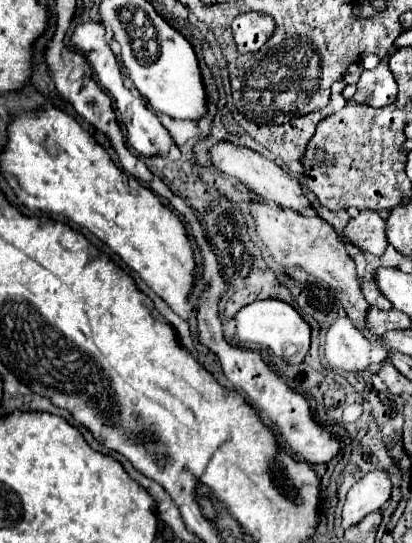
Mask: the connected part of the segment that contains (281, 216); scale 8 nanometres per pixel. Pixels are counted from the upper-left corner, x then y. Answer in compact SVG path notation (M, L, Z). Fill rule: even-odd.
M258 200L252 204L252 216L256 220L256 232L258 232L260 240L268 246L270 254L274 256L274 260L278 264L304 268L308 274L324 280L332 290L336 290L336 298L340 300L340 304L346 310L352 324L362 334L366 334L368 340L380 338L380 336L368 332L364 326L370 304L362 296L362 290L360 290L360 284L356 278L356 270L354 270L354 260L346 254L342 240L338 238L338 234L326 220L322 220L320 216L302 216L302 214L296 214L286 208L276 208L276 206L266 204L264 200Z

